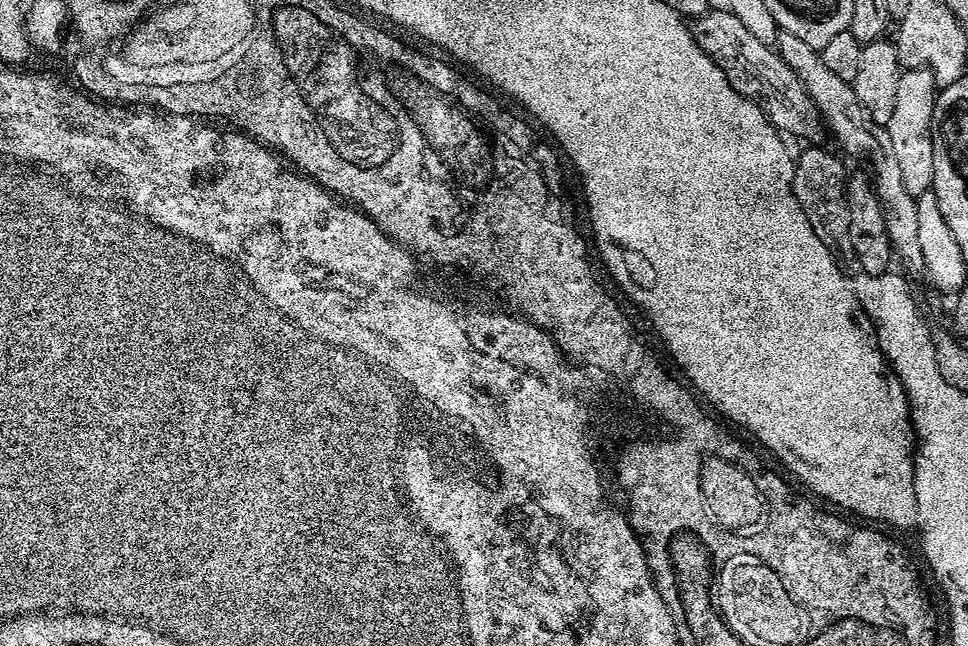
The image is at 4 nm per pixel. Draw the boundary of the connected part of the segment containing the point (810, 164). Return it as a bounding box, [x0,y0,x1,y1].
[793,146,850,242]

